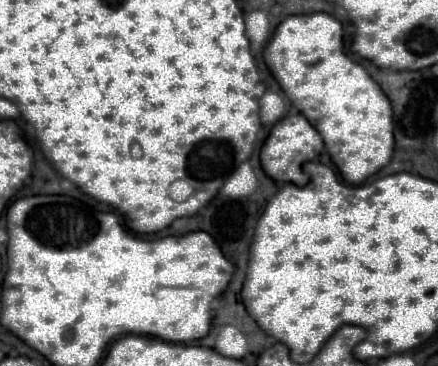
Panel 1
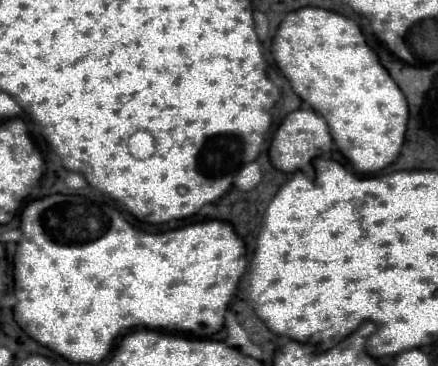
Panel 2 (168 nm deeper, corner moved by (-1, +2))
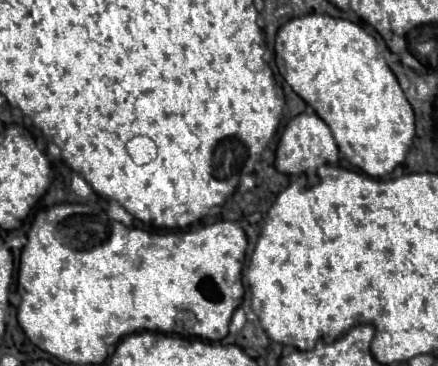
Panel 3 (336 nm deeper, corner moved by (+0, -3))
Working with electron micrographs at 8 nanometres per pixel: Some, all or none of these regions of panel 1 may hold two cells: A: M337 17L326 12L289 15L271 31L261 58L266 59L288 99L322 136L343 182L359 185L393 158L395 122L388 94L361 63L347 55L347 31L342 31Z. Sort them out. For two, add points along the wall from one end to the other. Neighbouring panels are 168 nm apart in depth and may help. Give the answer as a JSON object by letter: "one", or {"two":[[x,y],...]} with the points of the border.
{"A":"one"}

